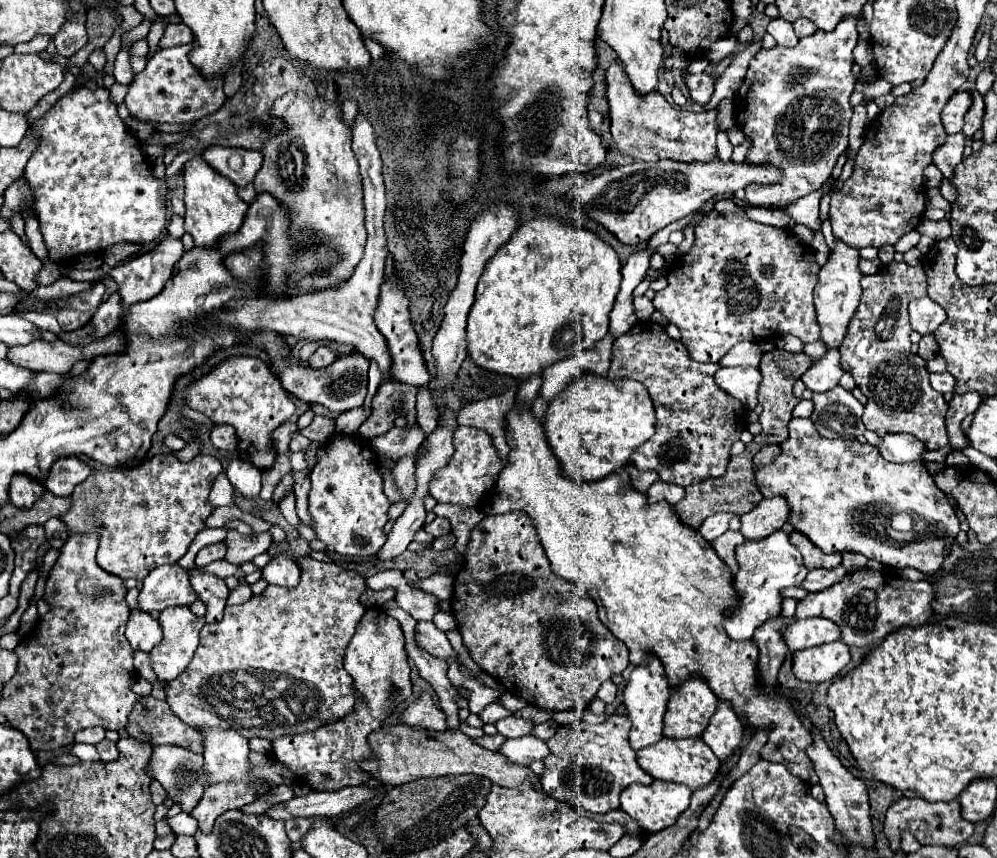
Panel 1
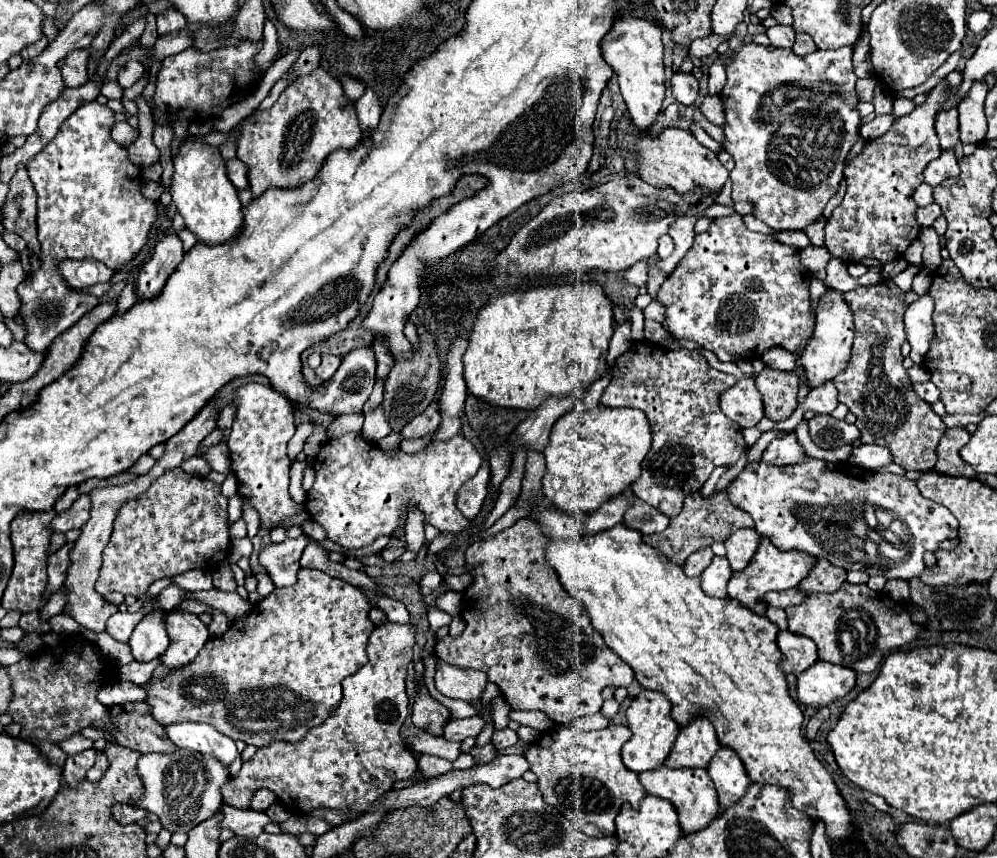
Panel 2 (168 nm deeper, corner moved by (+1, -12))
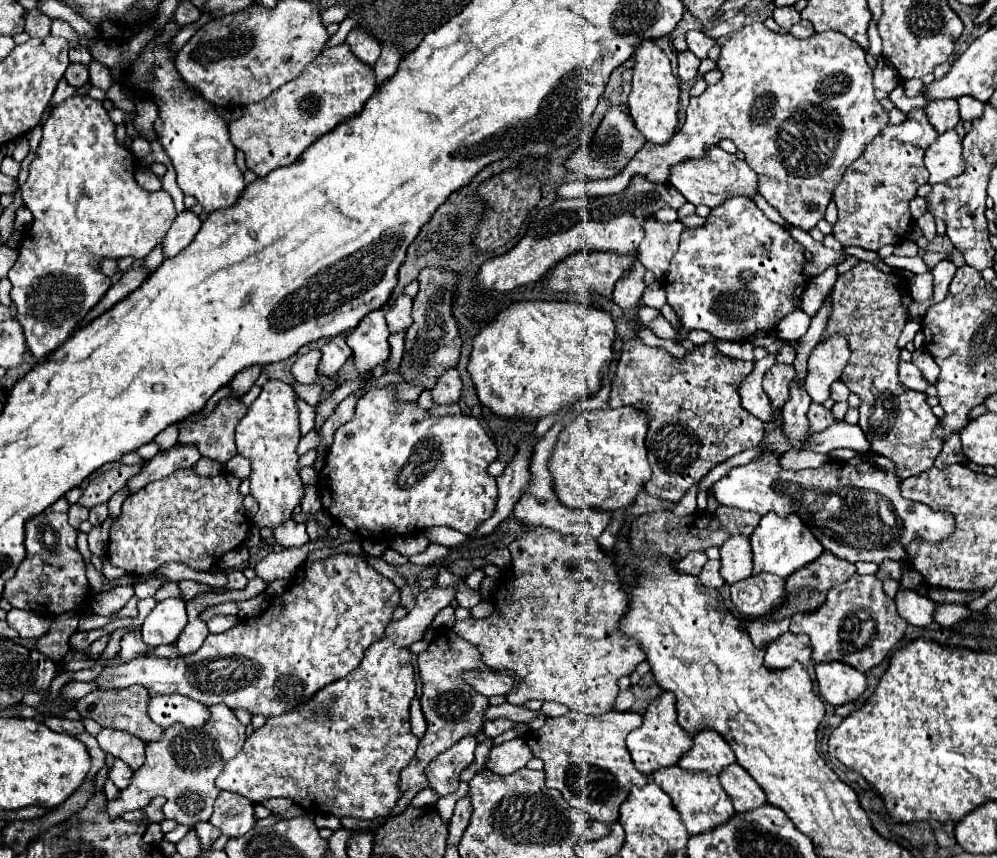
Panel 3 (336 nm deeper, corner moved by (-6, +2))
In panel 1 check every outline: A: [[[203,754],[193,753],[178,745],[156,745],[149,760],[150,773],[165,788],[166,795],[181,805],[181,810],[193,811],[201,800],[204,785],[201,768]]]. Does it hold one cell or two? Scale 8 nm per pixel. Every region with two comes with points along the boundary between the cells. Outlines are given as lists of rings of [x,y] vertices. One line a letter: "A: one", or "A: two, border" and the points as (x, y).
A: one

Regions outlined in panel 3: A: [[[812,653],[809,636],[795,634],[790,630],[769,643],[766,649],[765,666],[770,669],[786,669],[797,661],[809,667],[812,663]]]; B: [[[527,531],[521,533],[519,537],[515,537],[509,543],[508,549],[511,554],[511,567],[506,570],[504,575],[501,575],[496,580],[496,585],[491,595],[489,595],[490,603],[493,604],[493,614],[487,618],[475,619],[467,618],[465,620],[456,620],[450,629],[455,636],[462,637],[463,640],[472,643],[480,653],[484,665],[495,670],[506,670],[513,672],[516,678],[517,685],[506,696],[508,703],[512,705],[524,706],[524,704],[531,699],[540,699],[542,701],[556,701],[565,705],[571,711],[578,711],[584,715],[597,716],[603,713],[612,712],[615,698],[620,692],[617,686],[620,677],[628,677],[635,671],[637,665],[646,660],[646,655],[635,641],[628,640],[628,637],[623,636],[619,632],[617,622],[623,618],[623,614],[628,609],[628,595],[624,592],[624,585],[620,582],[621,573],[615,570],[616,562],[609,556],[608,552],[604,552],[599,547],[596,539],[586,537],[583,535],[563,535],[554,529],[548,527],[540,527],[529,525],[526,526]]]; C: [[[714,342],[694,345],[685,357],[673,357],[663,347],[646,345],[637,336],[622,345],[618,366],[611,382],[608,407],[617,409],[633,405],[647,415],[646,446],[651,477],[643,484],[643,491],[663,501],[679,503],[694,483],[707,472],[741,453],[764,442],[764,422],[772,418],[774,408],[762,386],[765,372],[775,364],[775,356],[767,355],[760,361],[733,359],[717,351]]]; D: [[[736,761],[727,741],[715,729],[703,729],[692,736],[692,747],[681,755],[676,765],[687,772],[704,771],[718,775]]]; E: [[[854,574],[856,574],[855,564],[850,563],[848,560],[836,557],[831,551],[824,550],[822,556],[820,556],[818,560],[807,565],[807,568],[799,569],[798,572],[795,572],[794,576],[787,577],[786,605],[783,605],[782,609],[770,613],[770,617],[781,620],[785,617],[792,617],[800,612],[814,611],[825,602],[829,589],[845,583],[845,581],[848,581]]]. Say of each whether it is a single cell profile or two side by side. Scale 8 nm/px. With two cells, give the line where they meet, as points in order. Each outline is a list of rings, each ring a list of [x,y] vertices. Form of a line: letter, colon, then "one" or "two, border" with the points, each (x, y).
A: one
B: one
C: two, border (754, 362), (750, 373), (738, 385), (738, 395), (740, 404), (763, 422)
D: one
E: one

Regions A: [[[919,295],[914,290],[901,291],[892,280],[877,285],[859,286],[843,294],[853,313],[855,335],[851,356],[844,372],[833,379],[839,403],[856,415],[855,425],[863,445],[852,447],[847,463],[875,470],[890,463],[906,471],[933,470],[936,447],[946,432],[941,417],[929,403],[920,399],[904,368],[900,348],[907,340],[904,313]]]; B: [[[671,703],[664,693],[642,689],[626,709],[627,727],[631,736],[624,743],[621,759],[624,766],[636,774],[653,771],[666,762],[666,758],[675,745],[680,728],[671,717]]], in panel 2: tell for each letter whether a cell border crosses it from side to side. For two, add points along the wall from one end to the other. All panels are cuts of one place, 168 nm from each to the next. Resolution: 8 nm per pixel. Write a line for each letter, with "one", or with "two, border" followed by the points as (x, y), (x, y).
A: two, border (863, 444), (875, 443), (884, 446), (890, 452), (893, 461)
B: one

